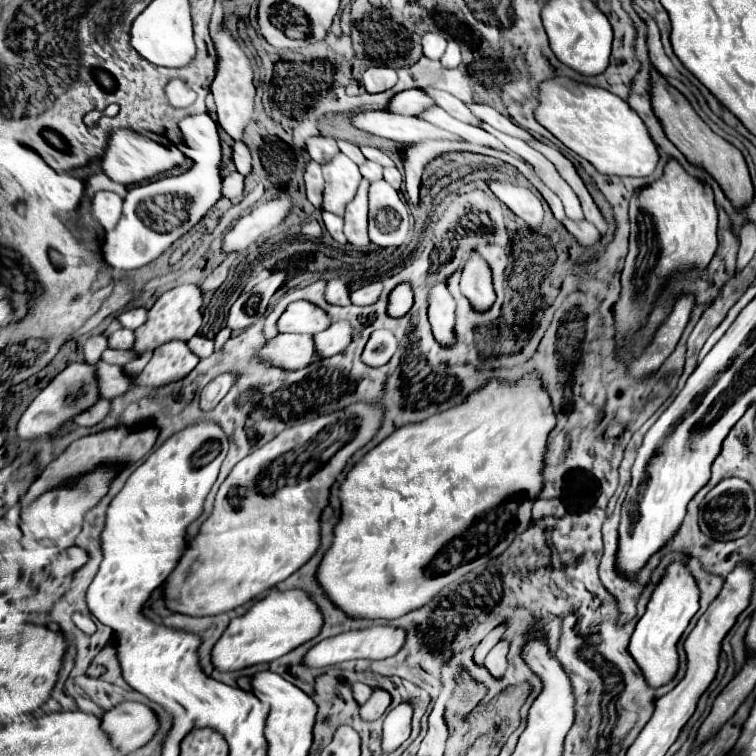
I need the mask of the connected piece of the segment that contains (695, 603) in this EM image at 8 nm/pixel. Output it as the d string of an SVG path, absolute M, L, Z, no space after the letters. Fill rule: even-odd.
M671 563L661 577L659 585L655 587L645 615L639 619L631 643L629 643L629 653L641 667L645 679L649 681L651 687L661 687L667 681L673 679L677 673L679 665L679 655L677 655L677 641L681 639L683 631L687 629L691 617L699 609L699 589L697 583L693 581L693 575L689 573L689 567L685 563Z

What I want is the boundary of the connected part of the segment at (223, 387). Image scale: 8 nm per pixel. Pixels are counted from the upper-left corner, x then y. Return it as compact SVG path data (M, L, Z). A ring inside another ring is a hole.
M223 373L217 379L213 379L201 393L201 409L211 411L217 407L217 403L225 397L225 393L231 389L235 377L233 373Z

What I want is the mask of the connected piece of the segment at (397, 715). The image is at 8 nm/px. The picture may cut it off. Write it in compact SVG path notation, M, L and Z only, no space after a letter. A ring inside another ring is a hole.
M399 703L395 709L391 709L383 723L383 749L393 751L397 749L411 733L411 715L413 707L407 703Z

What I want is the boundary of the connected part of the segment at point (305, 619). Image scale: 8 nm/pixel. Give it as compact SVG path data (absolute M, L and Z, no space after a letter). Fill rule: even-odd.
M301 589L271 591L265 599L257 601L249 613L237 617L229 623L227 631L221 635L213 647L213 665L219 671L237 671L257 663L275 661L299 645L311 641L319 635L323 625L323 613L309 593Z

